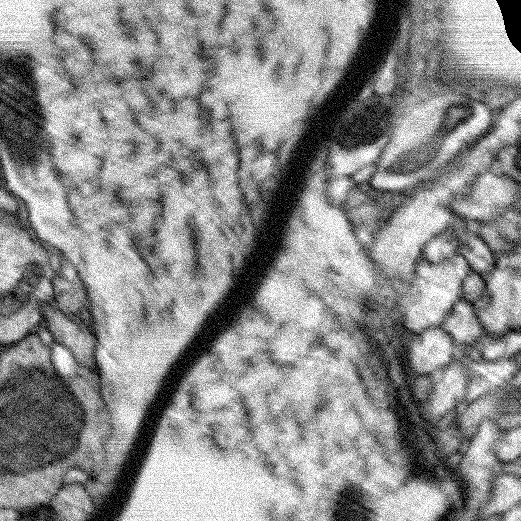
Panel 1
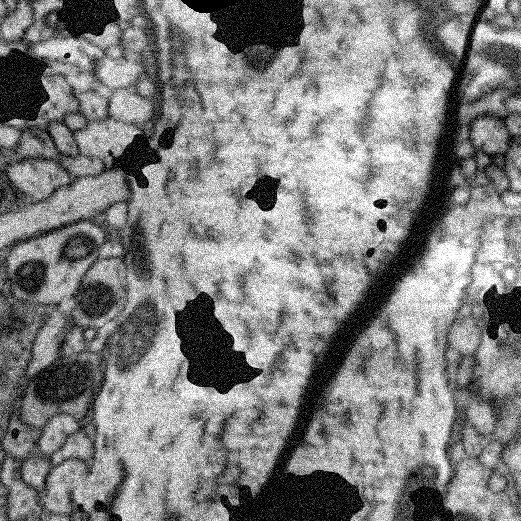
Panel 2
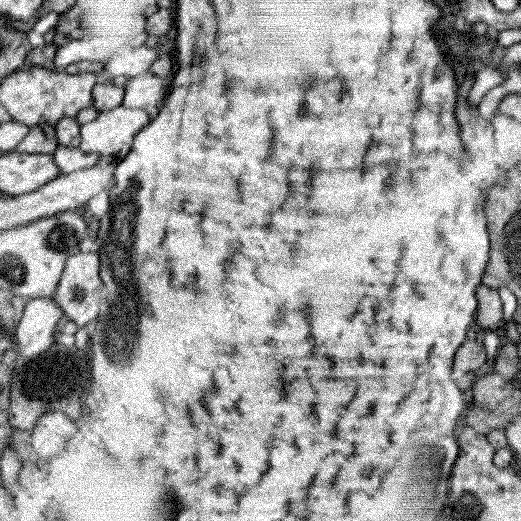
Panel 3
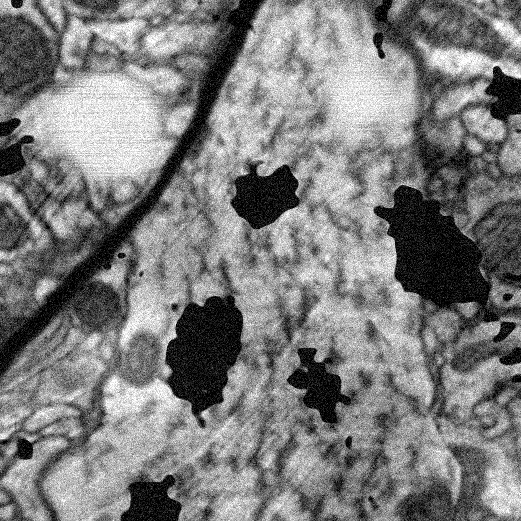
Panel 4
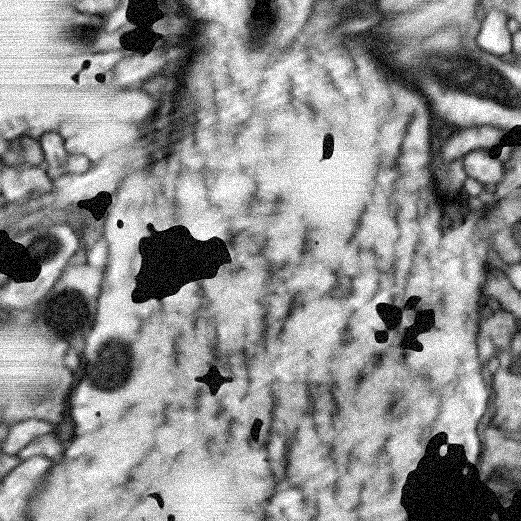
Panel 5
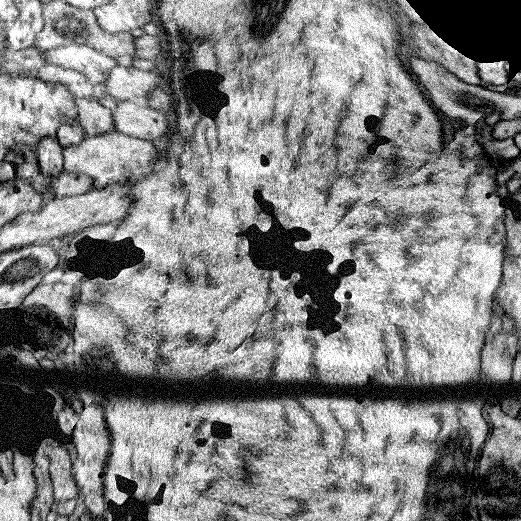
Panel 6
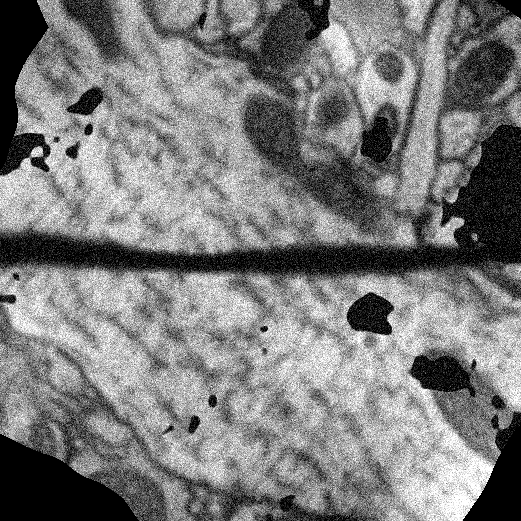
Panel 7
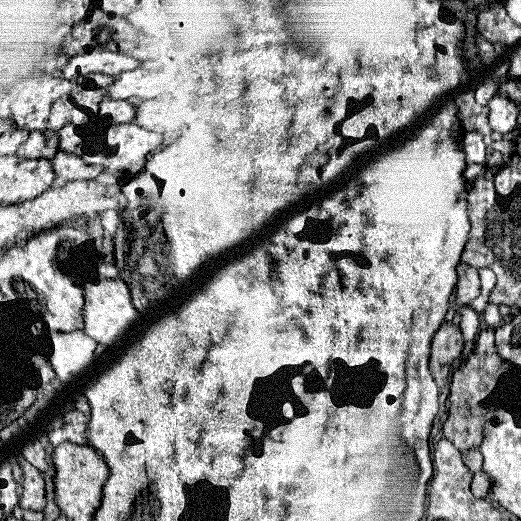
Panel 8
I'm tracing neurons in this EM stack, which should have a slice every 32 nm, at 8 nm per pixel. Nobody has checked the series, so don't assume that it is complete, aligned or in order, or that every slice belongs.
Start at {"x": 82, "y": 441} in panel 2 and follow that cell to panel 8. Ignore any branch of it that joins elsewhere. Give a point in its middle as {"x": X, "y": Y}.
{"x": 75, "y": 426}

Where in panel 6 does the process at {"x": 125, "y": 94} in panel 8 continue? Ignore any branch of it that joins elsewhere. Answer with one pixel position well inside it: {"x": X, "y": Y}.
{"x": 135, "y": 82}

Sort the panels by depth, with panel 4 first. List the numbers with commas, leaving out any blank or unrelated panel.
4, 5, 1, 6, 2, 7, 3, 8

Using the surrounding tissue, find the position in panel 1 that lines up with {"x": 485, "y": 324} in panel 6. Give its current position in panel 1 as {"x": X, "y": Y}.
{"x": 93, "y": 312}

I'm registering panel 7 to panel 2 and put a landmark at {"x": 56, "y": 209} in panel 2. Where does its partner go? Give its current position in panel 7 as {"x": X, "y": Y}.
{"x": 425, "y": 126}

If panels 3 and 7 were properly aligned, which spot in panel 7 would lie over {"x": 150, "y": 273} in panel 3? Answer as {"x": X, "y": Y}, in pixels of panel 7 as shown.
{"x": 296, "y": 207}

